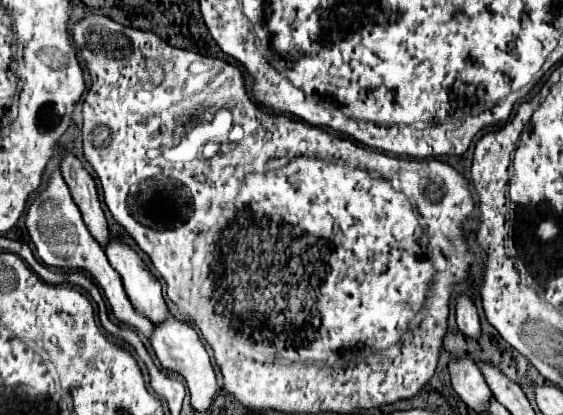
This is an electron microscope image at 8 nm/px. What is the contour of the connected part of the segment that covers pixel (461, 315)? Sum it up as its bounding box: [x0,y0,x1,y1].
[457,297,481,341]

